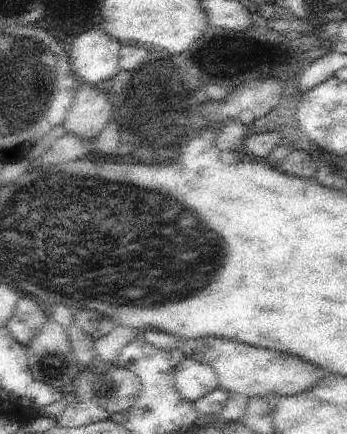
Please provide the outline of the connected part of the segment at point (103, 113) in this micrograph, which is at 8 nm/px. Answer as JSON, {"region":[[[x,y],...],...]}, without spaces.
{"region":[[[83,81],[75,93],[63,127],[68,133],[92,139],[110,123],[112,116],[108,95],[102,93],[96,84]]]}

